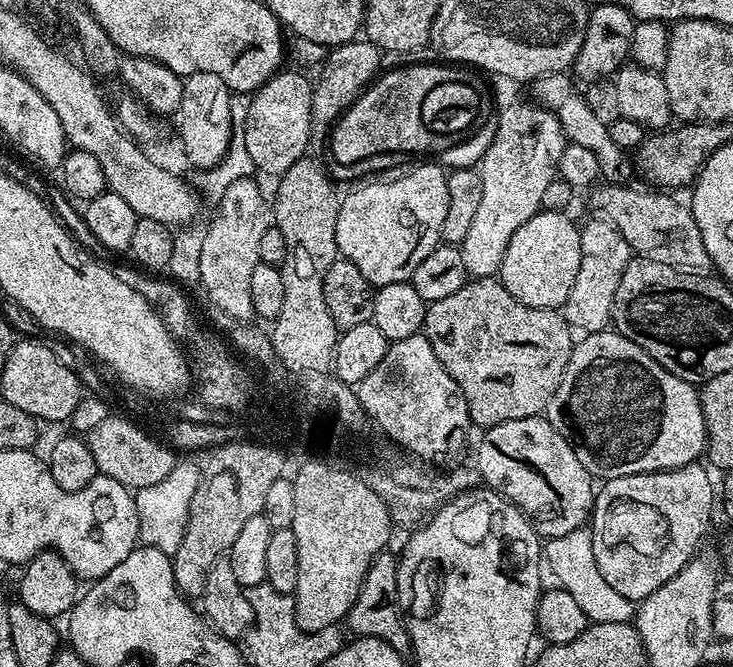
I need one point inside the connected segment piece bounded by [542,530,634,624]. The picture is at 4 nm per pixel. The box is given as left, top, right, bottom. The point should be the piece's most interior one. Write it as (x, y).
(571, 557)

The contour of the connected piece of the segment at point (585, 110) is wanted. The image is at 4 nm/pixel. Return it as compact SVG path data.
M555 72L549 76L543 76L537 80L531 81L532 88L531 99L542 108L549 108L558 118L558 122L564 127L565 141L584 146L597 156L599 164L599 175L605 181L613 184L624 184L631 176L634 176L634 164L631 159L626 157L625 149L614 146L614 142L608 133L608 125L603 124L597 116L586 106L581 89L574 83L571 75Z

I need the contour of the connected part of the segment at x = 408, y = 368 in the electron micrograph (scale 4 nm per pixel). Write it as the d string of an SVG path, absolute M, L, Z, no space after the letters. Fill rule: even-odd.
M422 334L391 341L386 358L358 385L358 395L375 427L380 427L393 441L406 442L412 450L419 444L432 444L434 451L444 452L451 444L463 442L464 427L470 424L466 398L458 382L450 378Z

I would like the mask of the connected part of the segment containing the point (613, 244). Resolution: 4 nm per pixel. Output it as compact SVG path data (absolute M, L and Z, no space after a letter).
M603 218L592 220L580 228L580 265L578 278L570 286L570 294L562 306L564 321L580 334L602 332L609 327L614 306L614 294L626 266L634 259L632 247L613 224Z

